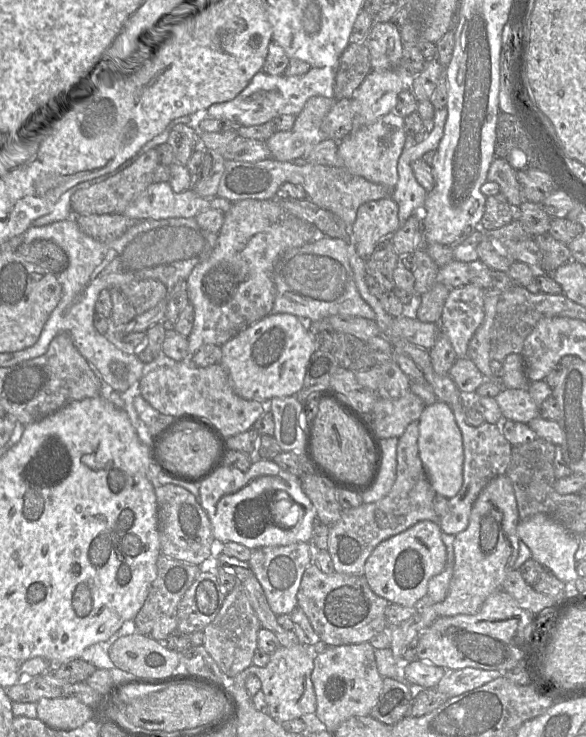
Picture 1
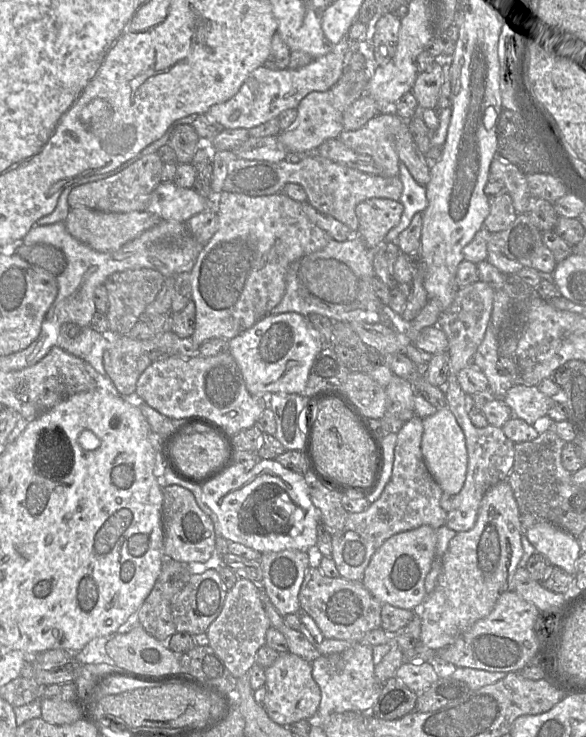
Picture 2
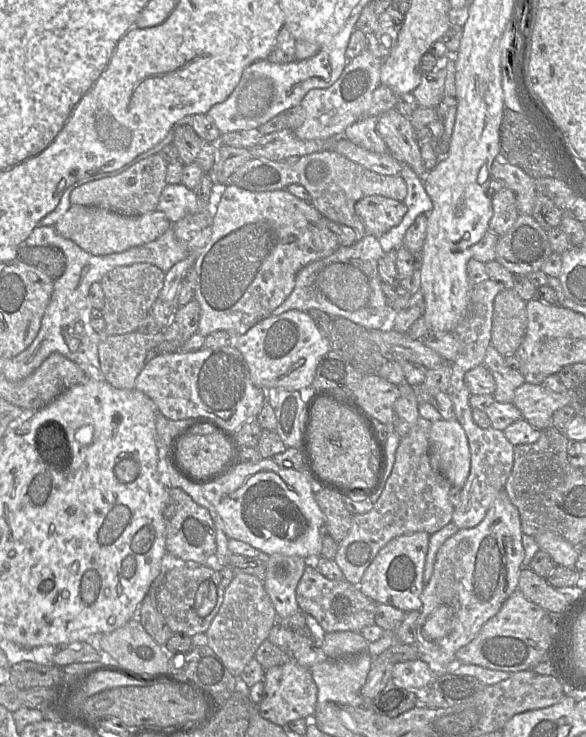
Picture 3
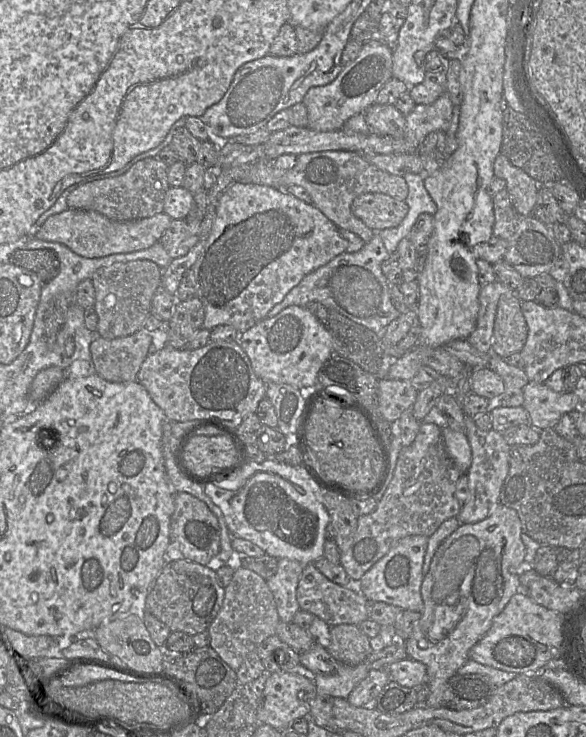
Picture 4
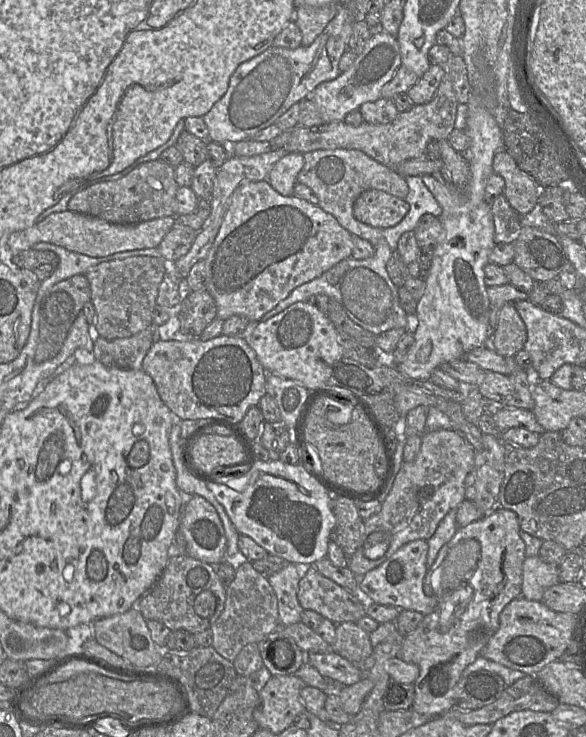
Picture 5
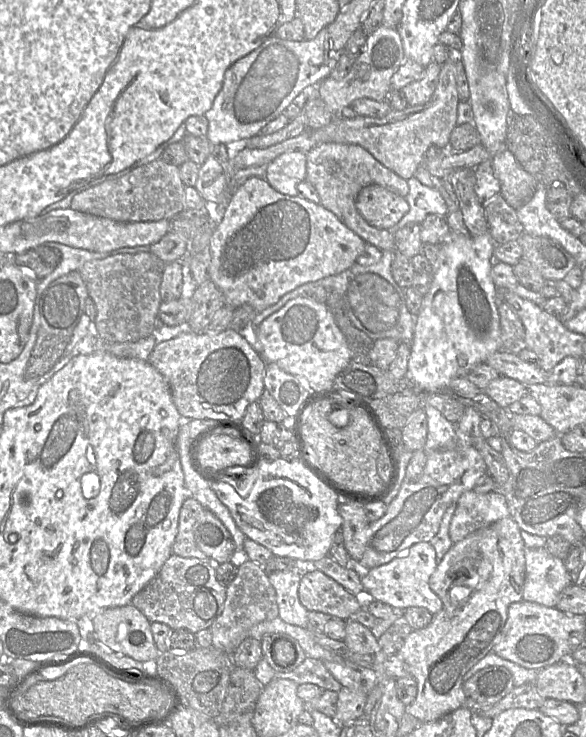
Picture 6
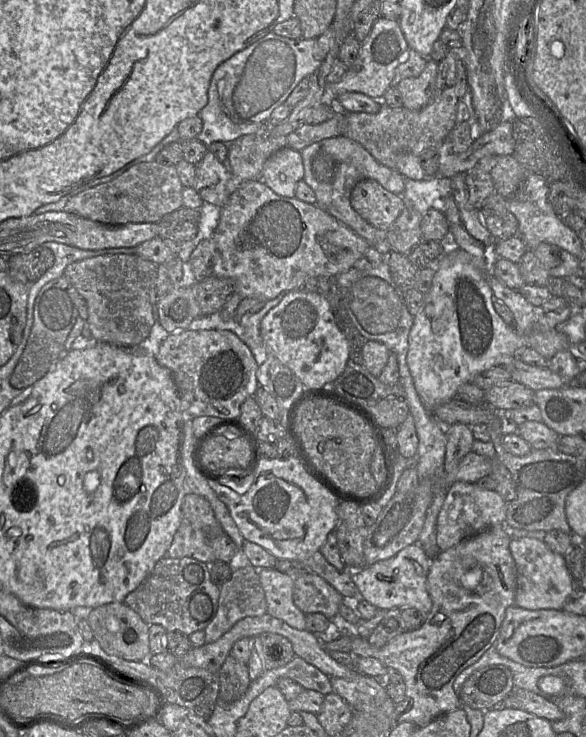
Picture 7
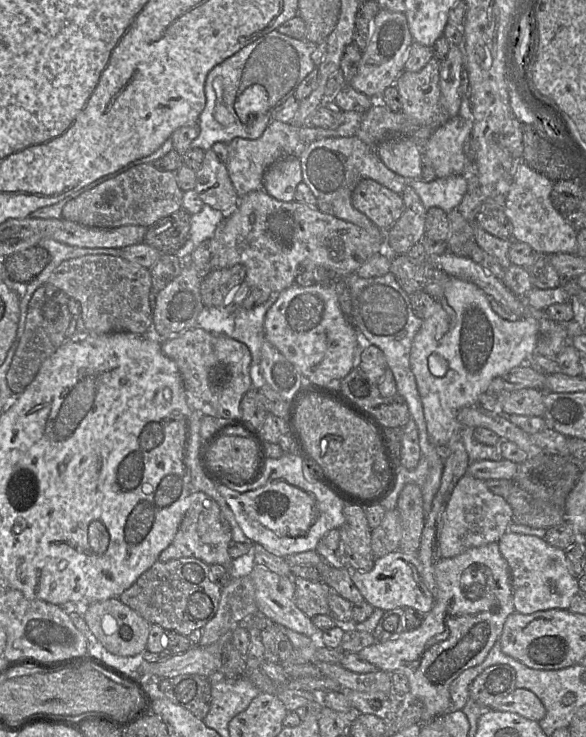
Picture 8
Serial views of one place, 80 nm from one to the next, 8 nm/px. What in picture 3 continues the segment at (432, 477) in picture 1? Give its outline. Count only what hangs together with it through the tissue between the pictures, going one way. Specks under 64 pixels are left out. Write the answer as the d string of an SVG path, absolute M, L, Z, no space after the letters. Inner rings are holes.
M456 419L432 422L429 454L432 465L452 486L464 486L470 472L470 450L466 433Z

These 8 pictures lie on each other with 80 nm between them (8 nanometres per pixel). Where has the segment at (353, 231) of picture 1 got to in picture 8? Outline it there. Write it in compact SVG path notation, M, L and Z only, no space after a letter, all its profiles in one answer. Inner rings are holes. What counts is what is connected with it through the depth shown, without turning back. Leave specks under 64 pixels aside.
M372 179L357 183L352 192L352 205L382 231L392 226L404 210L401 194Z

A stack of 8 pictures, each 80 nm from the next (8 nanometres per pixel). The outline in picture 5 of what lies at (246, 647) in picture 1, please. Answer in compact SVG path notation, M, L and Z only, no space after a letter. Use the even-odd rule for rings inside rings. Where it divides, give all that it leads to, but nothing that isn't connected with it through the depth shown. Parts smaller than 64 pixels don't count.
M247 560L238 566L233 581L226 588L223 611L211 625L212 647L224 658L233 662L241 649L250 643L258 643L265 636L280 627L277 597L270 586L268 579L256 571L251 562Z

